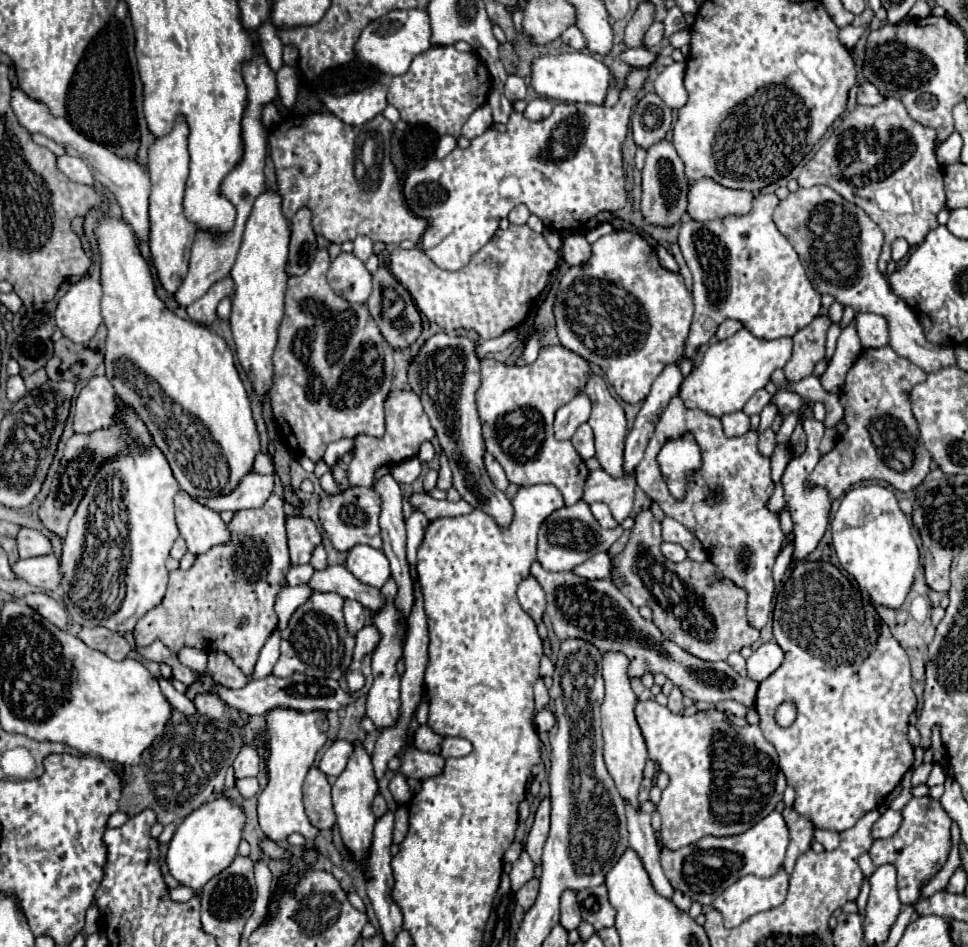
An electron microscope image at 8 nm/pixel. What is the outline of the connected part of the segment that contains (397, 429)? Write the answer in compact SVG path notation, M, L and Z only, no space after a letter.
M392 390L386 400L384 400L384 410L386 410L386 432L382 438L376 436L356 436L354 438L354 458L350 466L344 466L342 462L338 468L334 468L334 478L340 484L340 490L344 492L346 488L352 486L372 486L372 478L378 466L396 466L408 458L414 458L418 454L418 448L422 442L428 442L434 438L434 428L424 412L424 406L420 398L412 390Z

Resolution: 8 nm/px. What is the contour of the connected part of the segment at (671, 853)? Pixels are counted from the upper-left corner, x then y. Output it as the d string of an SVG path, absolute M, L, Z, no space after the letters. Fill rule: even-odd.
M770 812L764 820L760 820L750 830L738 836L730 838L704 836L698 842L688 844L680 850L670 850L662 844L660 864L674 890L680 890L690 900L706 906L712 904L714 898L720 896L724 888L732 886L742 876L748 874L756 874L760 878L774 876L782 868L788 844L790 844L790 830L786 826L784 816L780 812Z

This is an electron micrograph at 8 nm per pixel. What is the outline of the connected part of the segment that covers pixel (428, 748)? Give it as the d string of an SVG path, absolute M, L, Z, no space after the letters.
M422 724L418 726L416 734L414 734L414 748L422 750L422 752L430 752L430 754L440 754L440 748L442 748L442 740L444 736L436 734L428 724Z

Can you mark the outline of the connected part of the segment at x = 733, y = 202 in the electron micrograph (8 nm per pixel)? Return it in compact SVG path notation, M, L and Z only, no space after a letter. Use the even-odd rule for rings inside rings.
M710 178L690 184L688 214L696 222L724 220L724 216L746 216L752 210L754 194L730 190Z

